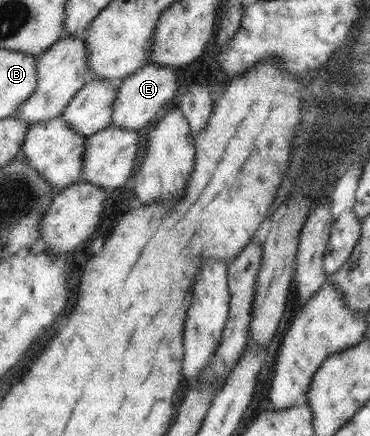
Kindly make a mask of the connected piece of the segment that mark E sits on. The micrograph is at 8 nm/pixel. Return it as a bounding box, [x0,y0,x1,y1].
[112,64,181,133]

